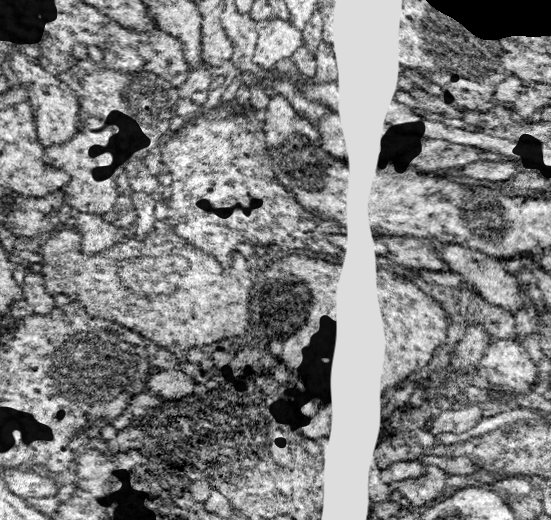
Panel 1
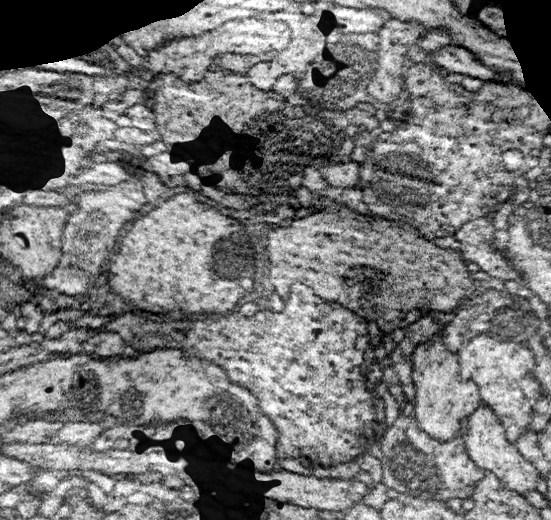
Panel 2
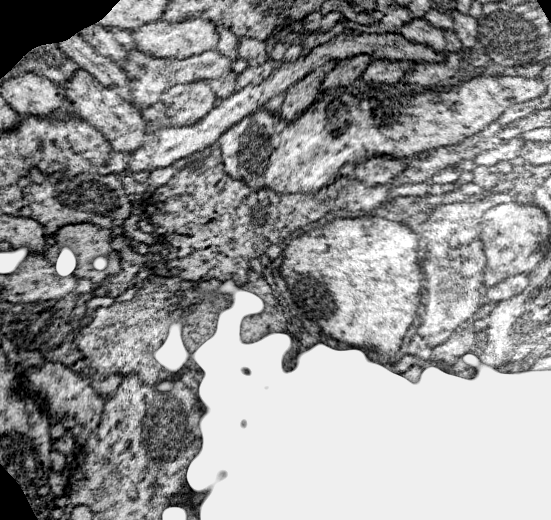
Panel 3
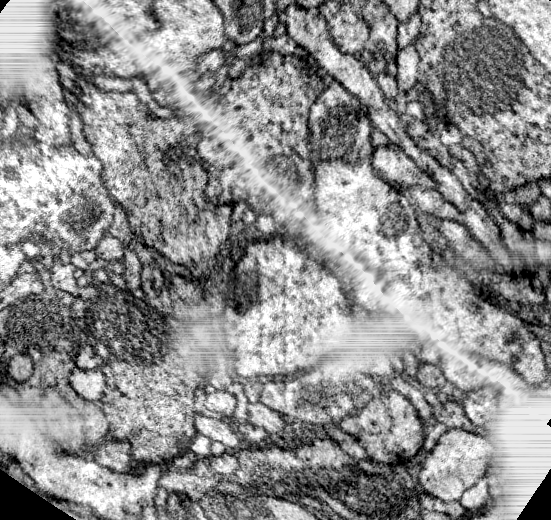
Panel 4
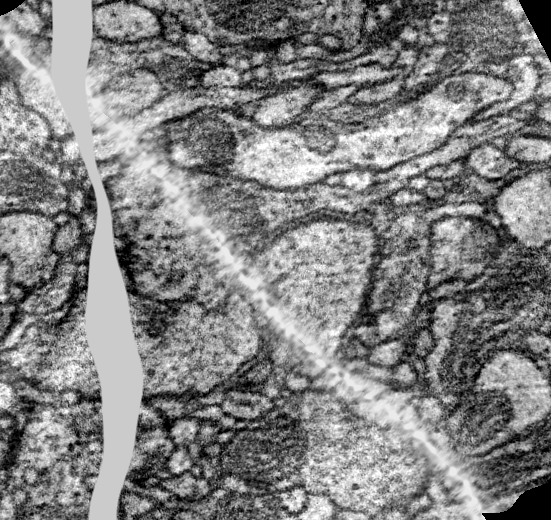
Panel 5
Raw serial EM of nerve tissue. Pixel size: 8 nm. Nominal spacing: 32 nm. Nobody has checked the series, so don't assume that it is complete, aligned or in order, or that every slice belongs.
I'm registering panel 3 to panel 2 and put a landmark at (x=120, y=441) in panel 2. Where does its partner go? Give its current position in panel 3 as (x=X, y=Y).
(x=341, y=68)

